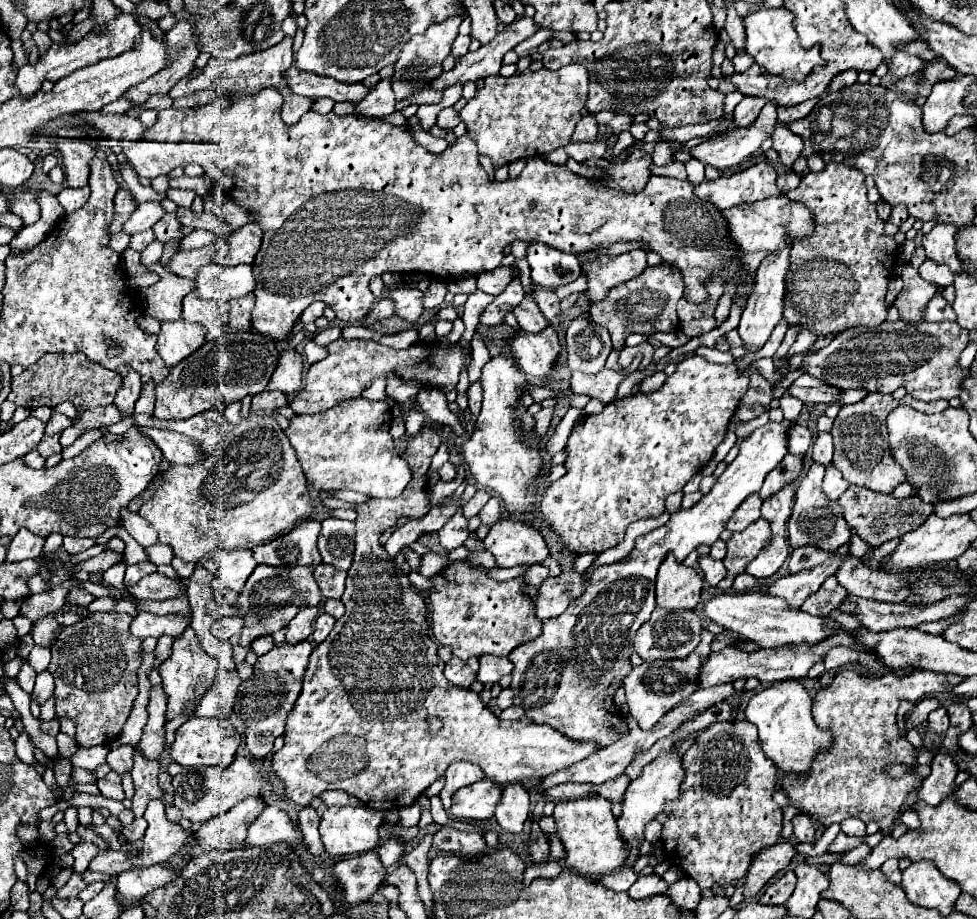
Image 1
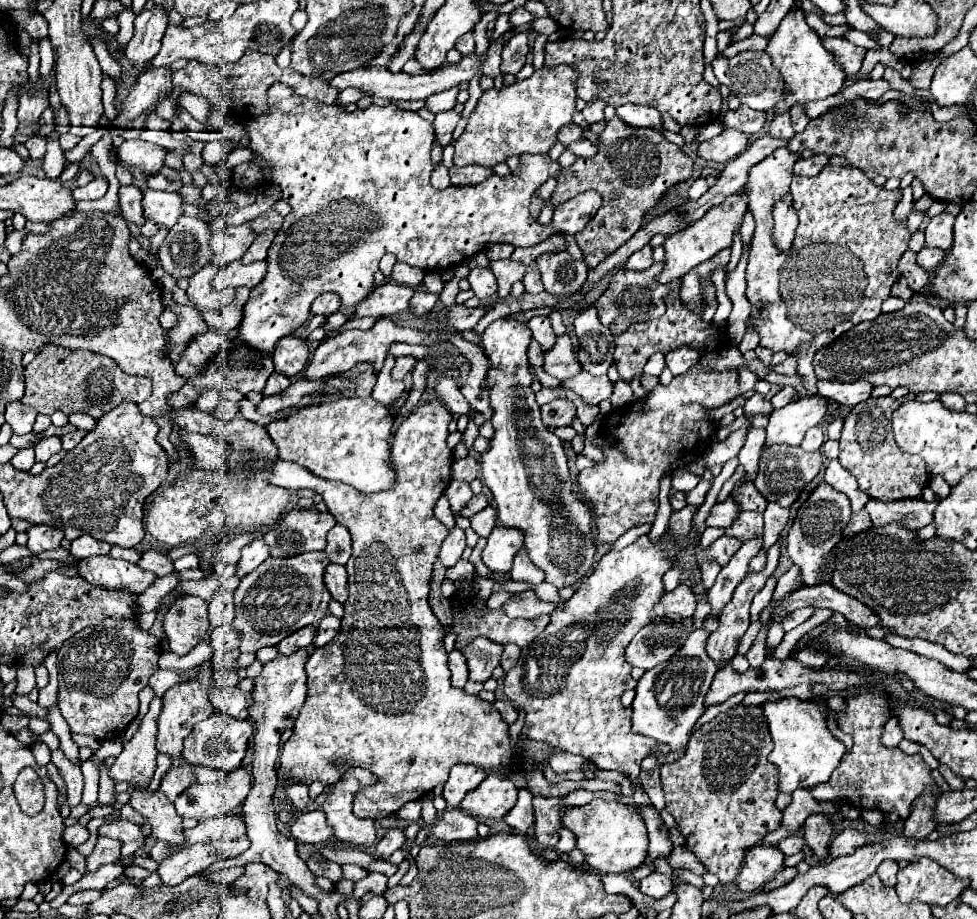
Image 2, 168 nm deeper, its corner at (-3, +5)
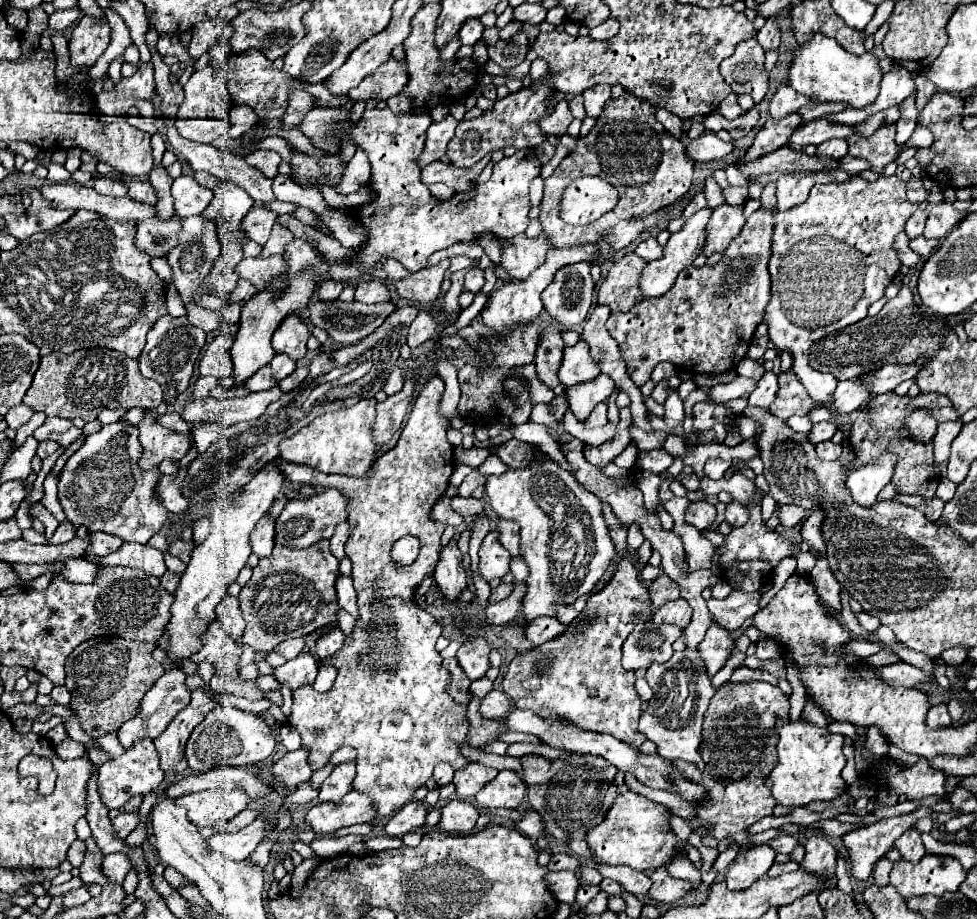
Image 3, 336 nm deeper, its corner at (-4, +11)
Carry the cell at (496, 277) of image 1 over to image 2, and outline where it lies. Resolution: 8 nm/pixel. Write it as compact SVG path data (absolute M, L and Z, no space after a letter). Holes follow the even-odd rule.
M475 268L475 270L471 270L471 274L469 274L467 280L469 280L471 290L475 292L475 296L479 300L491 298L497 292L497 278L495 278L495 274L491 270Z

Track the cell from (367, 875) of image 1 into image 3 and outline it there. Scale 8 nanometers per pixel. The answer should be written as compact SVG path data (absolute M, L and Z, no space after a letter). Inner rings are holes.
M408 802L398 814L390 818L390 822L386 824L386 834L402 838L404 834L414 832L416 828L426 824L426 814L428 806L424 802Z

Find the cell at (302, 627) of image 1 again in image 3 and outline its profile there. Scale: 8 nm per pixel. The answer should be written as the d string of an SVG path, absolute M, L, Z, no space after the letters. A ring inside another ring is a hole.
M294 638L294 640L286 640L286 642L278 644L278 646L274 648L274 652L282 654L286 660L292 660L292 658L296 658L296 656L300 654L300 650L304 648L304 644L306 644L306 638Z

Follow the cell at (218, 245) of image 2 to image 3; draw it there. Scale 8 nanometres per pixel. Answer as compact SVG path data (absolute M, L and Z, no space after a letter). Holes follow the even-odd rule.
M252 208L250 216L246 216L246 220L242 220L242 230L246 232L246 236L250 240L264 246L276 218L278 218L278 214L268 210L268 208Z

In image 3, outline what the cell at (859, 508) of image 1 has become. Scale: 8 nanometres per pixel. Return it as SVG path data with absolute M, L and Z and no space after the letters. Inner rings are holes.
M898 494L896 498L898 498L898 502L902 502L902 504L906 504L906 506L914 506L914 508L922 510L924 516L926 516L930 522L940 520L942 510L944 510L944 502L942 502L940 498L928 500L928 498L922 498L922 496L908 496L908 494Z

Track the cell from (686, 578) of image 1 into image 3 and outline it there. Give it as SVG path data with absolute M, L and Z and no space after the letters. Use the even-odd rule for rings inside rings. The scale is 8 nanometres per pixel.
M678 598L676 602L670 602L670 604L664 604L654 616L652 616L652 622L654 624L674 624L678 626L680 630L684 630L688 624L690 624L690 606L686 604L684 598Z

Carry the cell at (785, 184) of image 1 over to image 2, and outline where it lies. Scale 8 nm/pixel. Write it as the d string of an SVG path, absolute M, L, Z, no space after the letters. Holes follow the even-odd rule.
M817 154L817 156L809 158L809 160L801 158L793 166L793 174L795 176L815 176L815 174L819 174L823 170L825 164L827 164L827 156L821 156L821 154Z

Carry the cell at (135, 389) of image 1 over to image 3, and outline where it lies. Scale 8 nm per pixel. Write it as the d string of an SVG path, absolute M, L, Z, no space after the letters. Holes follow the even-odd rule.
M126 422L106 424L100 432L90 434L84 446L66 460L62 476L58 478L58 498L66 518L74 522L76 528L86 526L90 532L106 532L126 542L148 544L168 520L168 512L154 494L160 470L142 472L138 468L140 454L138 430Z

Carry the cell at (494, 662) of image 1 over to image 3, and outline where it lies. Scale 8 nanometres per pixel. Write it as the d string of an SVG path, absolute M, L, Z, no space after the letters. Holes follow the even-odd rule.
M472 638L460 646L456 660L470 680L482 678L490 668L488 652L490 652L490 642L484 638Z

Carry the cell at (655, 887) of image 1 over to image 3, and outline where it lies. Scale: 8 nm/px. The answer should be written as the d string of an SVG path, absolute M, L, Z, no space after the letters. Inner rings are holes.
M658 868L652 872L652 888L648 892L650 898L658 900L662 898L662 902L674 902L680 900L688 890L692 890L690 880L680 880L670 876L670 872L666 868Z

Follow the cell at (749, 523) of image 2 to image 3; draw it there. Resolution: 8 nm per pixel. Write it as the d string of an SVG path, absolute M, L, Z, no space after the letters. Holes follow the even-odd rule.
M732 502L732 504L728 504L726 506L726 522L728 524L732 524L732 526L742 526L742 524L746 524L746 520L748 520L748 512L746 512L746 506L744 504L738 504L738 502Z

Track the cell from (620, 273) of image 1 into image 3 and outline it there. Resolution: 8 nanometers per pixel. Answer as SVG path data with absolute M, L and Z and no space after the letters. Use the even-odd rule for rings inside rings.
M648 238L648 240L644 240L644 242L640 242L640 244L638 244L636 254L638 254L638 256L642 256L644 260L652 262L652 260L662 258L662 246L656 242L656 238Z

